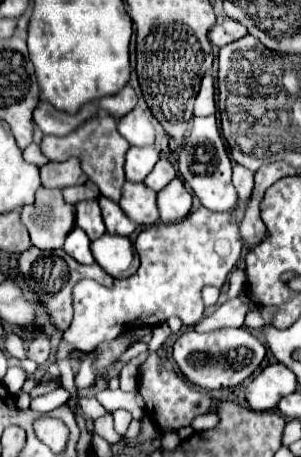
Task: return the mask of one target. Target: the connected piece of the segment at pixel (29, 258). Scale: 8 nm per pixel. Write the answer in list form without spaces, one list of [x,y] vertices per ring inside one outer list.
[[[29,247],[21,257],[19,257],[19,269],[27,281],[27,285],[31,287],[31,291],[35,291],[41,301],[47,305],[49,313],[51,313],[51,321],[55,323],[57,329],[67,329],[71,325],[73,319],[73,295],[71,289],[75,287],[75,283],[79,283],[81,279],[93,279],[105,287],[113,285],[113,279],[97,265],[81,265],[77,261],[71,259],[71,255],[67,255],[63,249],[57,251],[41,251],[37,247]]]

